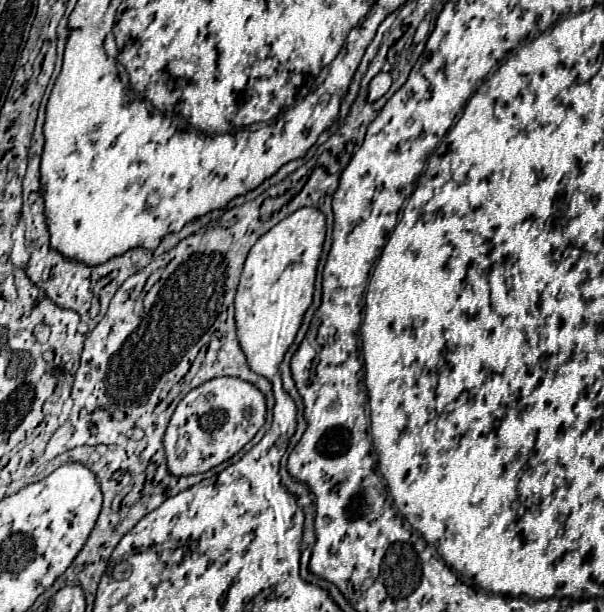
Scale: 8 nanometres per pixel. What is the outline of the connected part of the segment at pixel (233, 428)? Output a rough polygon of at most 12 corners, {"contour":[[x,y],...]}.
{"contour":[[236,377],[192,389],[164,433],[172,475],[204,473],[264,425]]}

